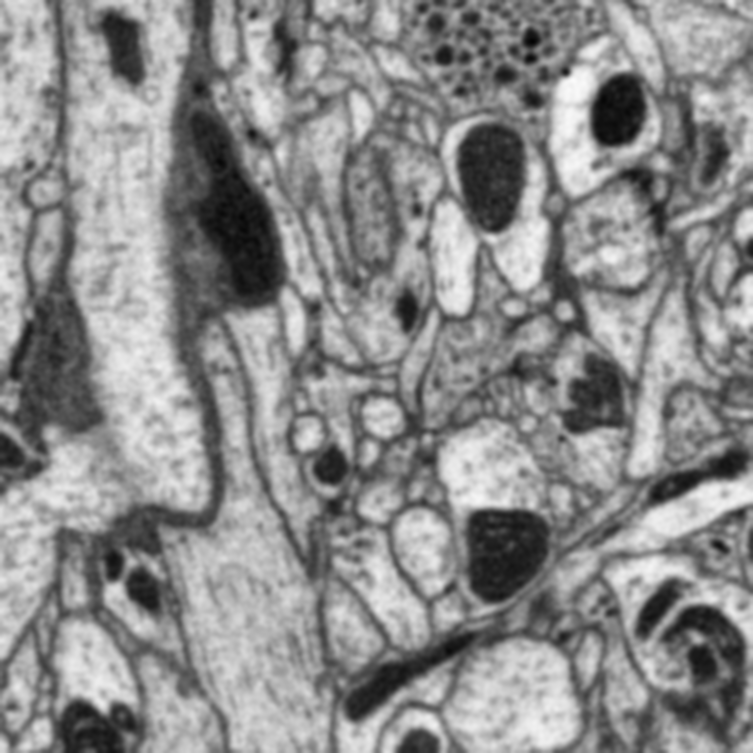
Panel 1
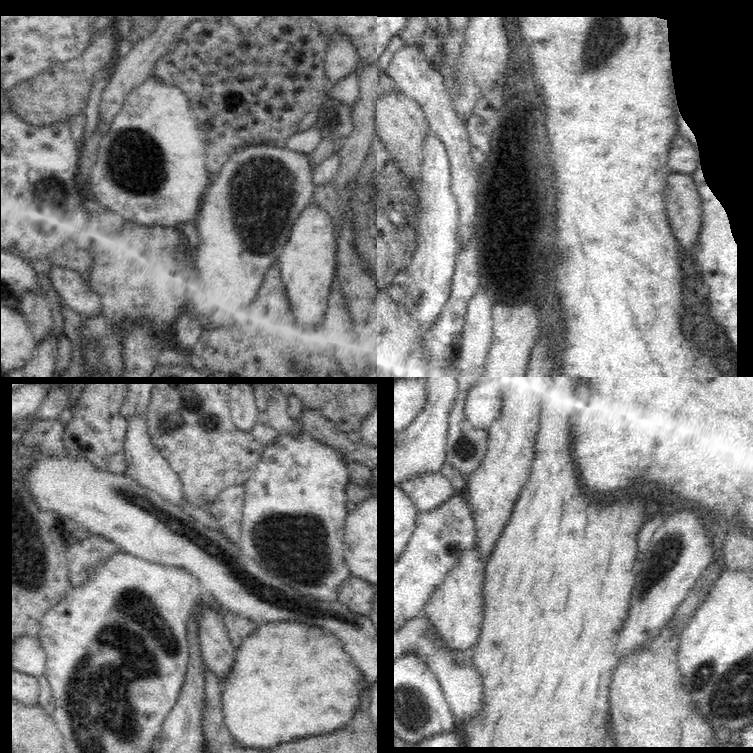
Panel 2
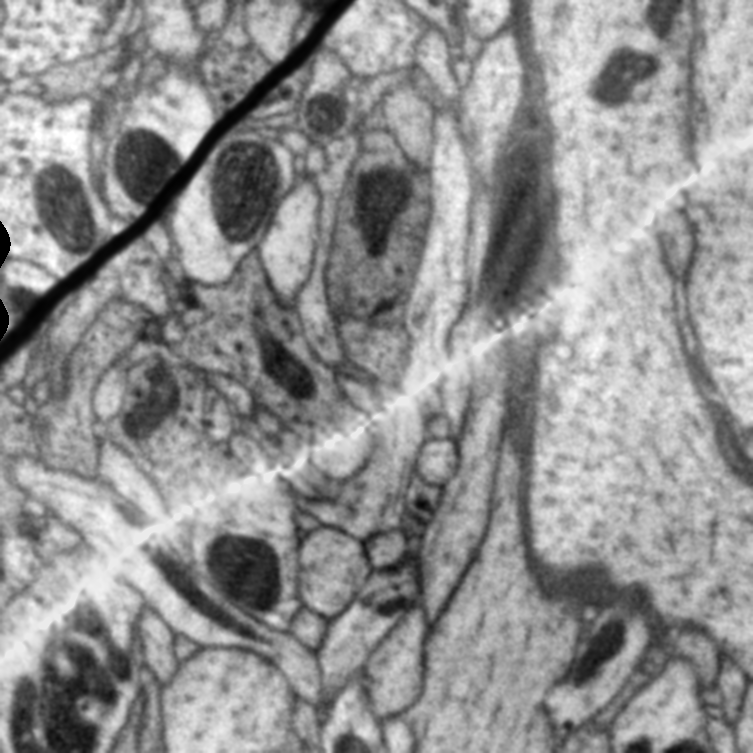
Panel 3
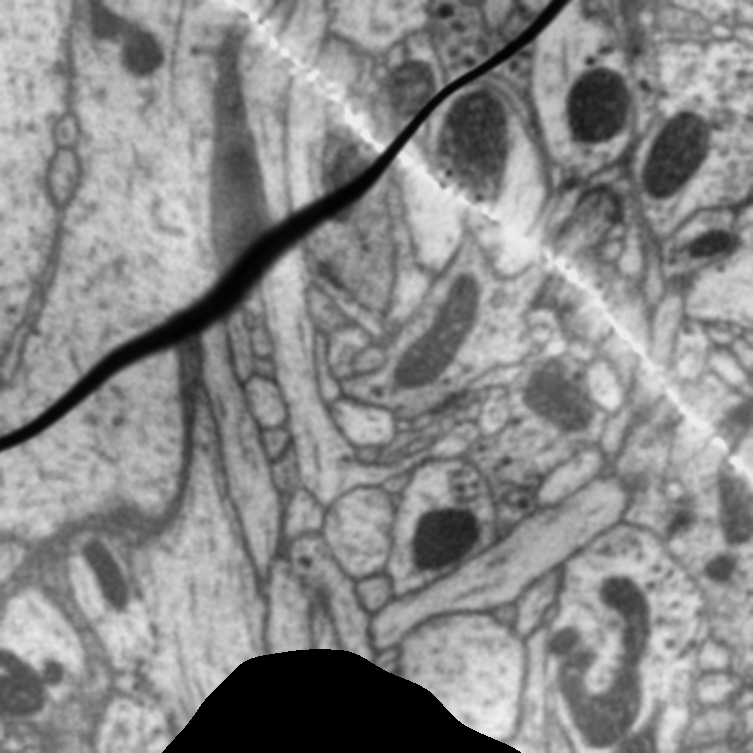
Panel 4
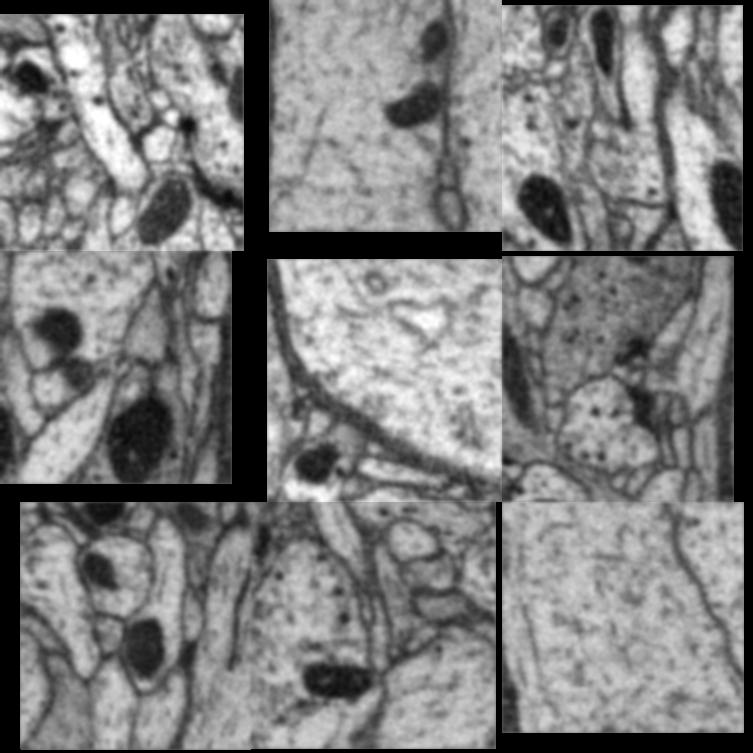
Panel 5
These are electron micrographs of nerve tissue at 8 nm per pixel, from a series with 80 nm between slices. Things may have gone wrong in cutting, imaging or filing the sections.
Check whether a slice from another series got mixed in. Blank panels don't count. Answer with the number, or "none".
none

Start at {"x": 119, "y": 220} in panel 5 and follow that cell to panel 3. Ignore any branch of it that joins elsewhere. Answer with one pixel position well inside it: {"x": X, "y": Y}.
{"x": 108, "y": 396}

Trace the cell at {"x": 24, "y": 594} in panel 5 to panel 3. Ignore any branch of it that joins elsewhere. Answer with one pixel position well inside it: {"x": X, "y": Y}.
{"x": 245, "y": 546}

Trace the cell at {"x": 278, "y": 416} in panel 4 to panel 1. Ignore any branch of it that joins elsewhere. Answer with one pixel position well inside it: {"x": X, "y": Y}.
{"x": 309, "y": 434}

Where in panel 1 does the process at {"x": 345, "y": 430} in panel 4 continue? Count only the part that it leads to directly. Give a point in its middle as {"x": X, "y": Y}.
{"x": 383, "y": 415}

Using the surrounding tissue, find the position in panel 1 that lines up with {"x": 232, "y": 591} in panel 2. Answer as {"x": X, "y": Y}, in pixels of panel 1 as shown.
{"x": 573, "y": 594}

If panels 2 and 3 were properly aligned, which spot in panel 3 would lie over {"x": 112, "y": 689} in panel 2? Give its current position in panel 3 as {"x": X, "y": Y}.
{"x": 60, "y": 701}

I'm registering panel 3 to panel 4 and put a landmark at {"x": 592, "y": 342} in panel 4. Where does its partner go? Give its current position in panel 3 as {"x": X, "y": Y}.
{"x": 121, "y": 356}

